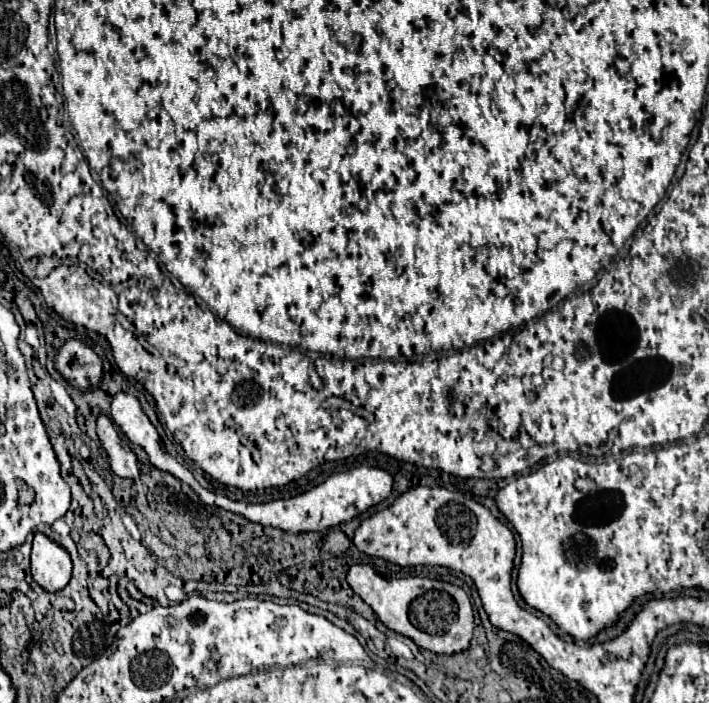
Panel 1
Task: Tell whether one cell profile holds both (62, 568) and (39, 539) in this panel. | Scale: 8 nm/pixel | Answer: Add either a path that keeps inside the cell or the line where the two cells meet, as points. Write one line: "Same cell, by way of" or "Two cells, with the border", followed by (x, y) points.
Same cell, by way of (64, 565)

